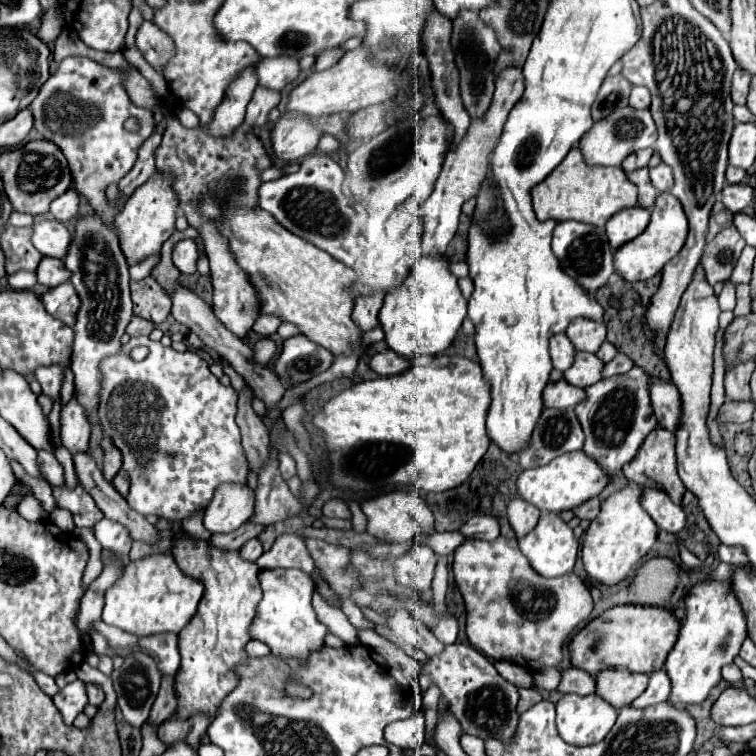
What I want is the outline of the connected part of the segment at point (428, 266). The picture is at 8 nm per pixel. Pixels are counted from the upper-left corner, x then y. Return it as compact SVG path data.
M428 252L414 262L406 280L384 296L378 320L386 332L388 346L400 356L414 360L418 356L436 356L452 344L466 316L466 306L458 278L450 272L450 256L446 252Z

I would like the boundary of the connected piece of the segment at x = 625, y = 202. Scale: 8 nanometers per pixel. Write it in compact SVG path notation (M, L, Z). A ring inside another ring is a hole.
M578 148L570 150L570 154L544 178L538 186L532 188L532 208L540 222L544 220L576 220L592 226L604 226L618 210L636 206L638 188L626 178L620 166L586 166Z

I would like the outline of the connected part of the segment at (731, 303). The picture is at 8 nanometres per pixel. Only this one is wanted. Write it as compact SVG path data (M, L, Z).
M724 284L724 290L718 296L718 302L720 302L720 310L734 310L734 306L736 306L736 290L734 290L734 286Z

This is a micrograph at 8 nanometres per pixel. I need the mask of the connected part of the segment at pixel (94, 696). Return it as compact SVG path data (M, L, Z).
M88 684L88 702L96 707L100 706L105 699L105 693L98 684Z

